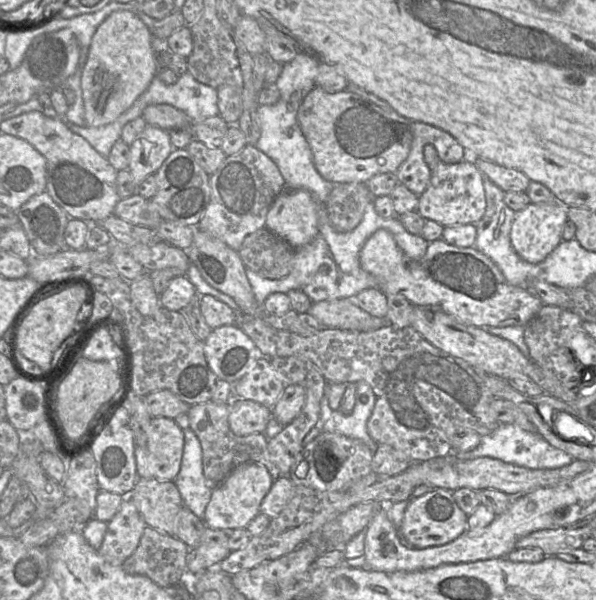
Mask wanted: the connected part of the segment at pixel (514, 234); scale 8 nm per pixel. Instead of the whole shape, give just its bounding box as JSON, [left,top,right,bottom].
[510,201,570,263]

